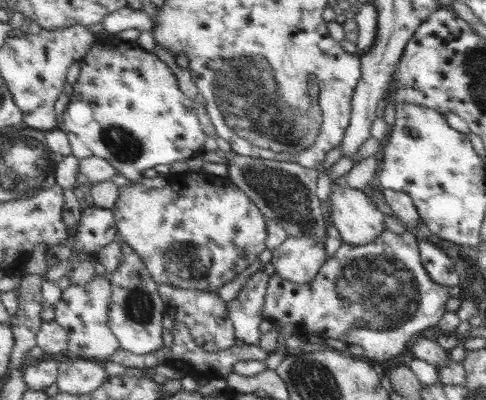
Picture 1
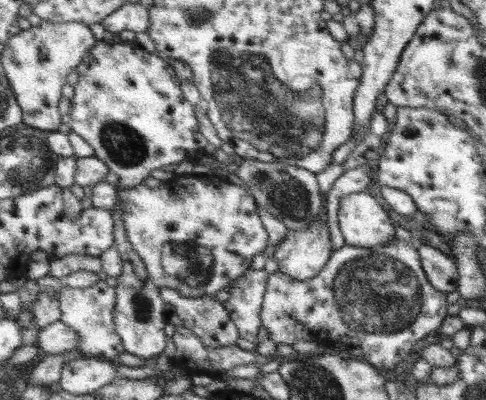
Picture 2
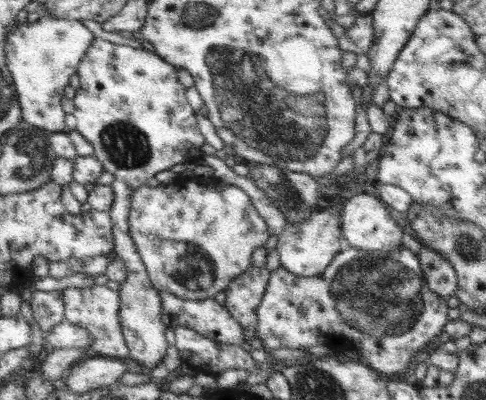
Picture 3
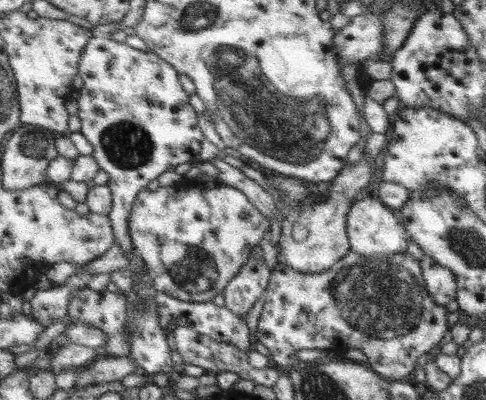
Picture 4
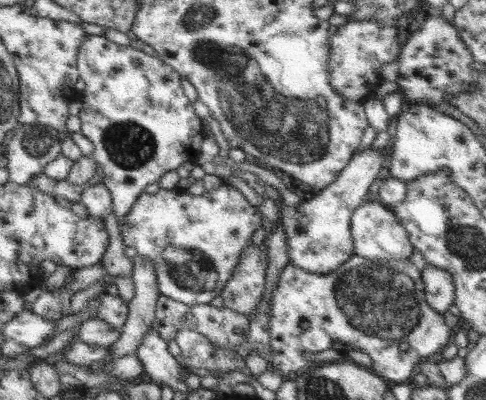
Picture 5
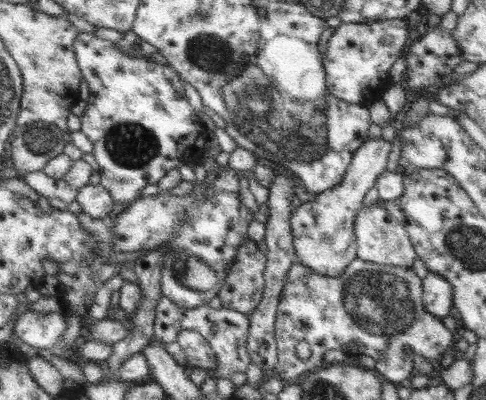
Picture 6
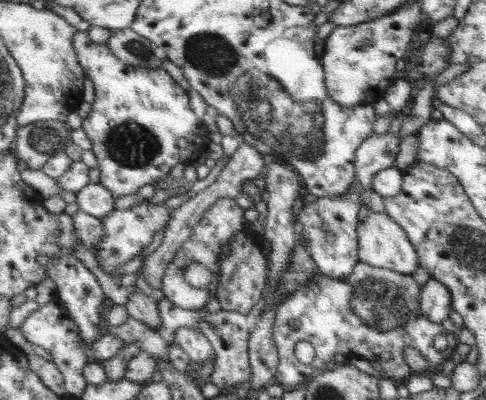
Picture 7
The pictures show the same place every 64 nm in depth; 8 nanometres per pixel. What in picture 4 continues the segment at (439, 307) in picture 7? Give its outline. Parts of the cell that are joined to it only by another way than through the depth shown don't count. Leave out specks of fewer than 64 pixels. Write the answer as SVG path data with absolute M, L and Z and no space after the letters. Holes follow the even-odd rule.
M425 254L421 258L421 266L423 266L423 274L425 274L425 284L429 286L433 300L439 306L445 306L449 300L455 300L455 296L457 296L455 274L447 266L437 264L437 260L433 260L431 256L425 256Z

